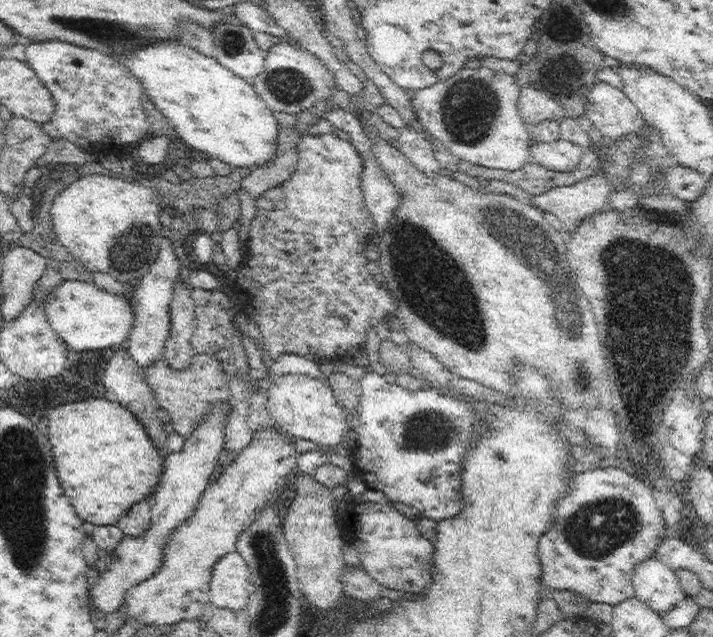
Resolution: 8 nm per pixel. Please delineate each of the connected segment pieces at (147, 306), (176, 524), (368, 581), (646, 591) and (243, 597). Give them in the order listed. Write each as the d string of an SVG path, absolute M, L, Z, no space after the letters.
M164 238L165 243L160 252L160 258L146 276L140 280L138 288L132 297L135 309L135 326L129 334L127 344L132 358L139 363L144 370L148 370L154 363L161 360L166 341L172 331L172 301L176 288L180 284L181 264L173 253L172 245Z
M214 416L190 441L185 441L179 453L168 457L168 466L160 478L158 490L155 490L154 506L151 512L151 524L142 534L128 536L116 548L109 571L100 574L100 579L91 596L93 606L106 615L118 610L126 600L128 589L139 582L148 580L159 572L166 558L168 544L172 542L172 534L182 525L186 525L196 512L202 497L211 485L210 476L217 465L217 457L222 448L224 417Z
M348 566L344 577L344 586L350 598L362 602L376 602L384 598L384 588L374 580L362 566Z
M648 558L636 567L633 585L638 600L662 618L687 597L675 571L654 558Z
M237 550L216 561L209 584L209 598L214 609L246 609L254 591L249 566Z

